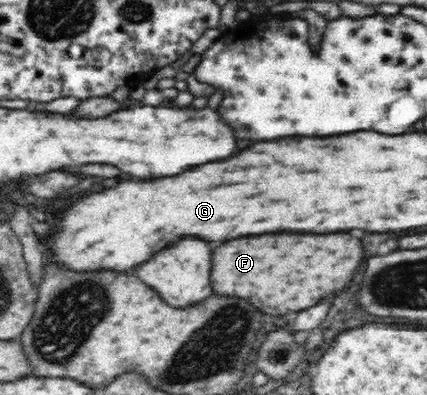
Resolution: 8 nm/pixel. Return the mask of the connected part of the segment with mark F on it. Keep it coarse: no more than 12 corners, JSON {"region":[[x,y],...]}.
{"region":[[268,233],[212,251],[218,295],[302,311],[360,269],[348,233]]}

